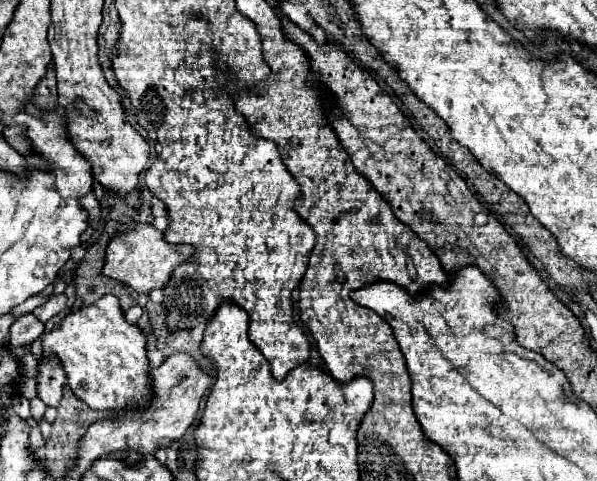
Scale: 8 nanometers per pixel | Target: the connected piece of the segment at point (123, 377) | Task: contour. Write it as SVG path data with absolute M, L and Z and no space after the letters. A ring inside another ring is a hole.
M105 295L97 303L65 315L49 333L41 337L43 355L59 359L69 389L91 409L121 411L125 407L147 407L151 403L151 377L145 355L145 333L125 321L115 295Z

